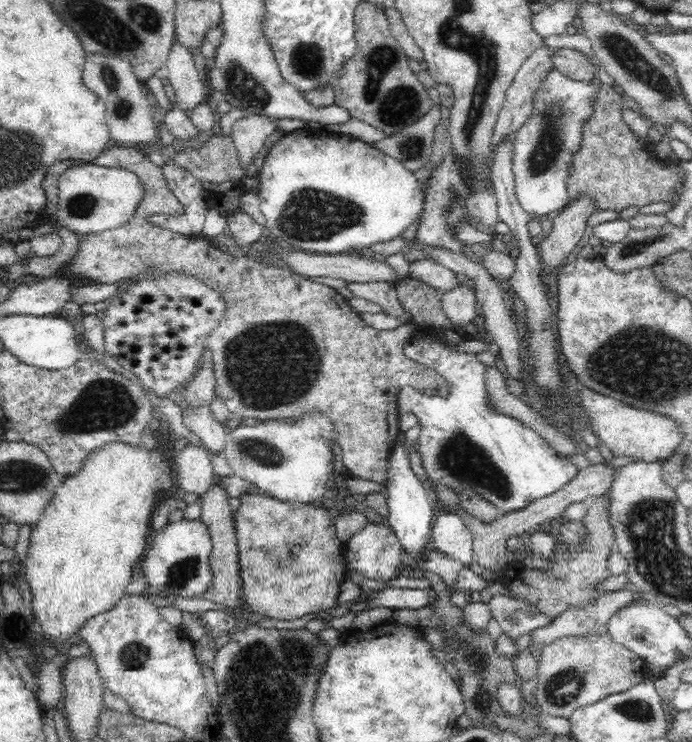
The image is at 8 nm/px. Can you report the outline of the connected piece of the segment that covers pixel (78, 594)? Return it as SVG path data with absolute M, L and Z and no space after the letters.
M115 441L110 445L103 445L101 449L95 449L91 452L86 460L83 461L82 469L78 473L72 474L66 478L62 485L55 489L55 495L51 497L50 504L47 504L46 510L42 513L41 519L34 525L29 541L29 547L25 556L23 570L24 578L28 584L28 589L31 594L31 609L35 626L40 625L42 632L42 640L46 640L50 646L54 644L58 655L64 654L62 646L73 645L80 640L81 628L94 616L99 616L100 613L106 613L107 610L114 608L115 604L127 594L126 586L130 582L132 576L132 565L138 563L140 556L144 554L144 548L149 544L149 538L153 533L150 528L151 516L154 511L154 502L160 494L166 494L168 490L172 490L172 468L170 468L168 456L164 450L156 448L156 450L138 450L132 448L132 445L127 445L125 442Z

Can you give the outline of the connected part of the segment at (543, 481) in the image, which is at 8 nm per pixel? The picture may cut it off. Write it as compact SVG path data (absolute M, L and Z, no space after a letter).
M416 324L412 335L403 345L403 354L406 358L434 370L448 384L448 395L439 396L426 394L412 388L402 388L397 394L396 414L414 414L419 421L421 431L419 433L419 451L422 464L432 481L450 489L458 495L460 490L469 490L480 498L493 504L505 514L517 511L532 504L534 500L544 496L553 495L554 492L565 487L579 472L570 463L565 455L556 452L535 430L524 426L524 423L502 413L498 413L492 407L492 401L486 387L486 370L488 366L477 359L476 354L458 352L460 346L466 344L466 338L460 338L457 342L444 341L437 334L438 328L428 327L427 324Z

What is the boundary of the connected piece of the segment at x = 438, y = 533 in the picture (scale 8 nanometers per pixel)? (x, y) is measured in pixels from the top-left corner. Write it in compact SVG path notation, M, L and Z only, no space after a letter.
M450 512L439 518L427 546L462 563L462 568L468 569L473 563L472 535L458 514Z

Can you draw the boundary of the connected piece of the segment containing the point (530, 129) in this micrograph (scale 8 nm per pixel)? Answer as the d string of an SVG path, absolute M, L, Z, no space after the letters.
M554 68L547 75L547 79L542 81L539 88L535 90L531 112L528 114L527 121L515 132L511 154L516 199L531 219L552 216L559 212L568 201L569 192L566 191L566 180L569 172L573 170L573 157L581 147L582 124L593 115L600 84L601 82L596 78L590 81L572 80Z

